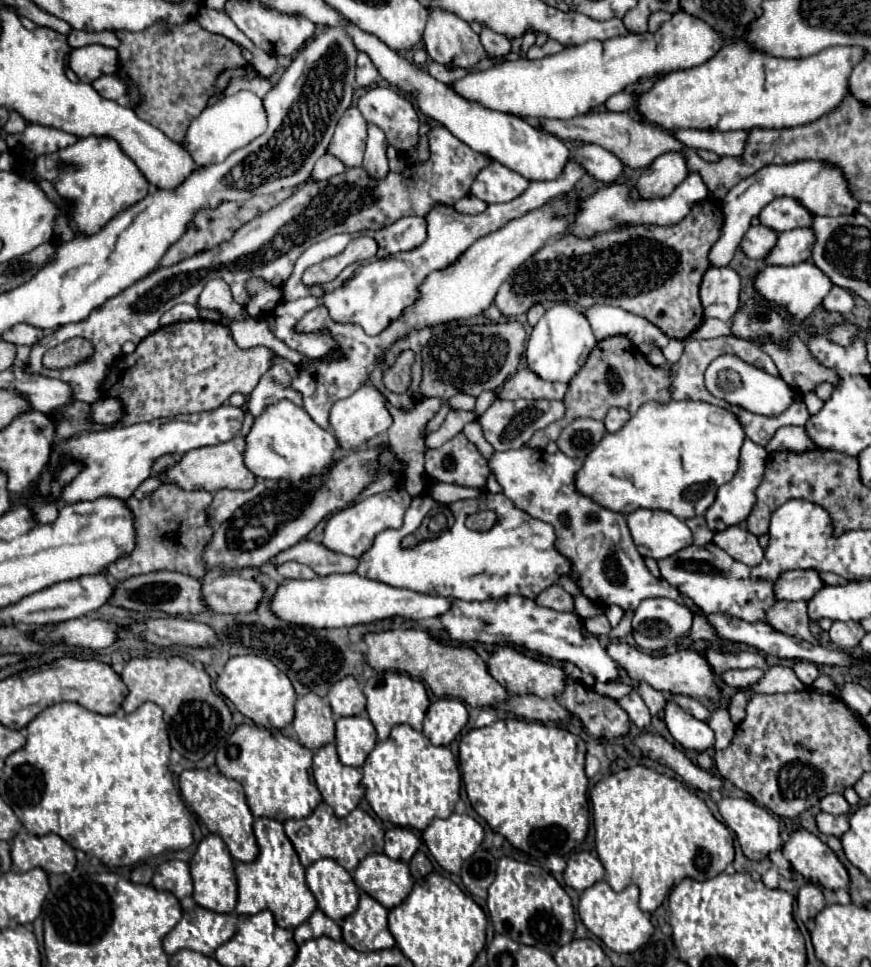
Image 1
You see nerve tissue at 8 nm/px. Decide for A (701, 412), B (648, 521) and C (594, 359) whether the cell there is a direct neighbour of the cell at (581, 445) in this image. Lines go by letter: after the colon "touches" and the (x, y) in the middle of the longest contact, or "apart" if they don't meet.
A: touches (596, 446)
B: apart
C: touches (574, 419)

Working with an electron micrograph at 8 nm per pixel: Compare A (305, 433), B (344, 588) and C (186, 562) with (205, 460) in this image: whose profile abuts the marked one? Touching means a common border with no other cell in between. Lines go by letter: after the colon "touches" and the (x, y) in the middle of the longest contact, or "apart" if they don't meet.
A: touches (243, 461)
B: apart
C: touches (187, 489)

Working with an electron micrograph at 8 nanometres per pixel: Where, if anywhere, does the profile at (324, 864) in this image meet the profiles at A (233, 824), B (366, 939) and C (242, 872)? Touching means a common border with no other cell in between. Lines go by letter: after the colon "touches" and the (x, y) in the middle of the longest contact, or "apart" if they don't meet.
A: apart
B: touches (353, 911)
C: touches (310, 889)

